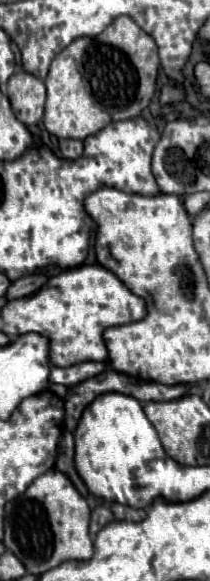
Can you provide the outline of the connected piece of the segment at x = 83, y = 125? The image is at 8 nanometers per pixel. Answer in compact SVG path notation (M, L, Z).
M117 17L101 35L75 39L53 59L45 79L45 129L59 139L85 139L113 121L141 115L155 93L157 73L155 39L131 17Z

